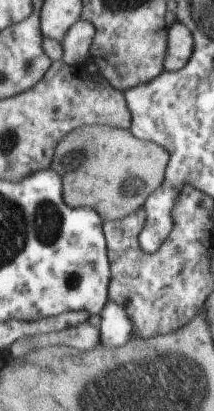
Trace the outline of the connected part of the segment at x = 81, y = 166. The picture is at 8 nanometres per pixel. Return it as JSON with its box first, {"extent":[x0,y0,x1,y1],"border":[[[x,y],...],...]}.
{"extent":[62,124,171,221],"border":[[[99,124],[88,125],[87,127],[100,127],[100,131],[90,141],[86,141],[86,145],[82,145],[80,155],[74,161],[66,163],[66,165],[76,165],[76,167],[72,173],[62,175],[63,197],[71,208],[76,208],[76,201],[80,201],[80,207],[89,206],[100,214],[104,221],[125,219],[142,208],[146,204],[147,197],[163,185],[171,154],[154,142],[137,139],[130,129]]]}

